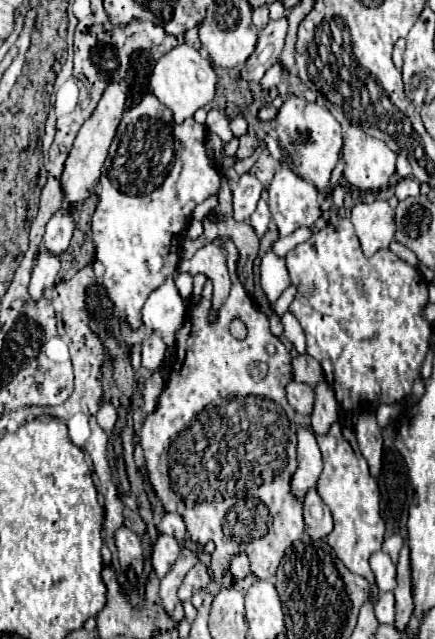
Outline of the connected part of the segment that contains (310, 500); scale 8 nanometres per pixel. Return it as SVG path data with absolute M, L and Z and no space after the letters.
M311 489L303 501L303 521L305 521L305 533L311 539L323 539L333 531L333 519L329 507L321 501L317 489Z

